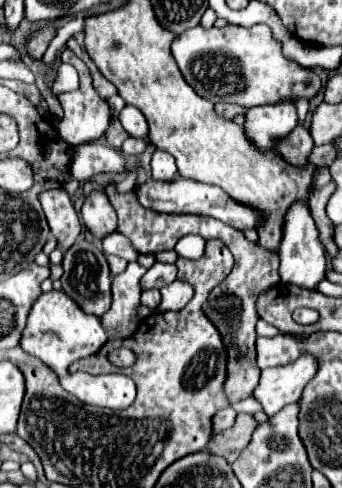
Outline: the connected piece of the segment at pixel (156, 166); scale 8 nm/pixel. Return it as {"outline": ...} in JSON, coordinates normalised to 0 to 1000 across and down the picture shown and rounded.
{"outline":[[[453,307],[442,328],[442,348],[447,348],[447,365],[512,365],[518,361],[512,324],[477,307]]]}

